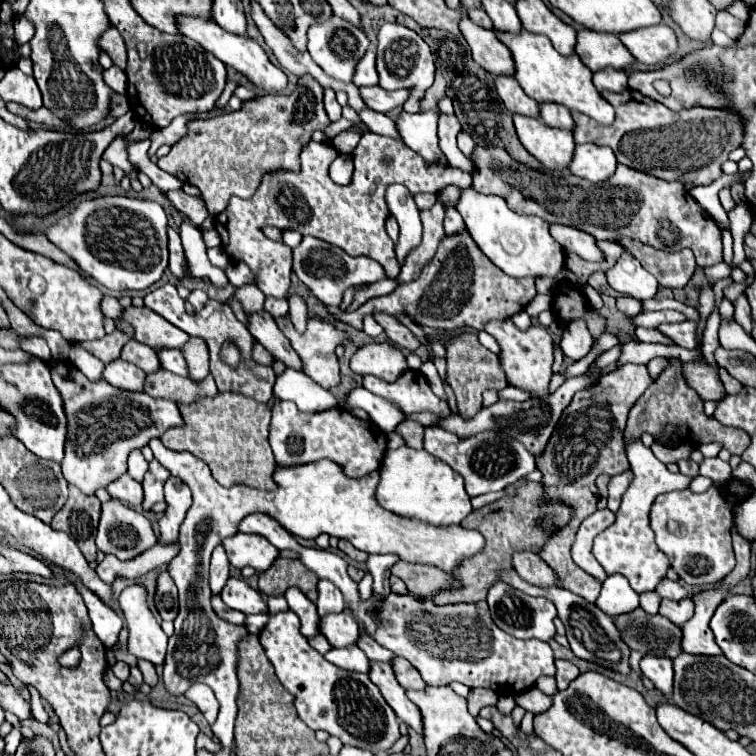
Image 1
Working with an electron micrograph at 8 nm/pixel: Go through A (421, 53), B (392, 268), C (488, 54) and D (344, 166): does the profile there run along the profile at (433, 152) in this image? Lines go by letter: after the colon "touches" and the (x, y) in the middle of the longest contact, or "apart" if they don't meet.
A: touches (411, 113)
B: touches (419, 153)
C: apart
D: apart

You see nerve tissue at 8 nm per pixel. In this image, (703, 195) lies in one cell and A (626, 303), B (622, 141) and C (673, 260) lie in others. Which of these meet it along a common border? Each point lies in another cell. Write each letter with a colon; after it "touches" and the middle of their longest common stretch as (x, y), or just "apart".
A: apart
B: touches (710, 183)
C: apart

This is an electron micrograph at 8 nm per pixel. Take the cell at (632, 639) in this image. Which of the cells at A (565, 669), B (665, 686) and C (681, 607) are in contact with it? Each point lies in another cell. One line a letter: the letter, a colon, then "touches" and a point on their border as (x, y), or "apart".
A: apart
B: touches (658, 655)
C: touches (670, 620)

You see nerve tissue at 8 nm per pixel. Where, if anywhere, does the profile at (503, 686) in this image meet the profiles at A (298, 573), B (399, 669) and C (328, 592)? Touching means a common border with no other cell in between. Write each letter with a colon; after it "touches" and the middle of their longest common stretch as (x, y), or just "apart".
A: touches (308, 568)
B: touches (414, 667)
C: touches (337, 588)

